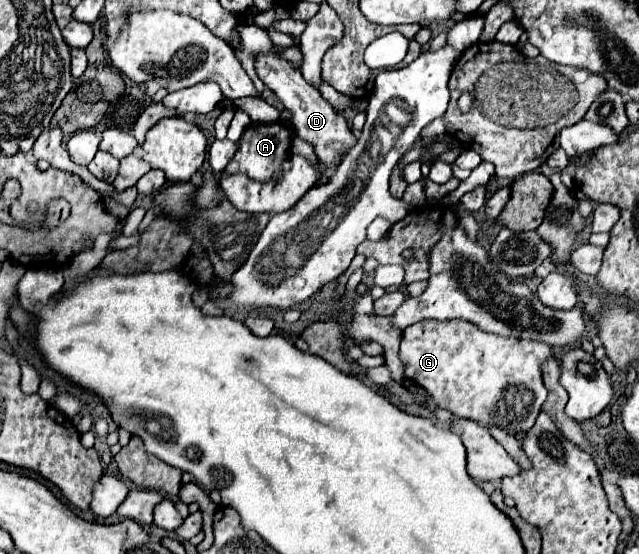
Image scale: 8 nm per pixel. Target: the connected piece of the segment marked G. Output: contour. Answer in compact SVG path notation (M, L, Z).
M454 319L454 321L420 321L404 329L402 343L400 343L400 359L406 365L406 377L420 387L424 387L434 401L458 417L474 419L482 425L496 425L510 435L522 435L526 433L538 413L542 403L546 401L546 387L542 383L542 369L540 365L554 355L554 351L548 345L542 345L540 341L520 341L512 337L500 337L494 333L480 331L476 325Z

